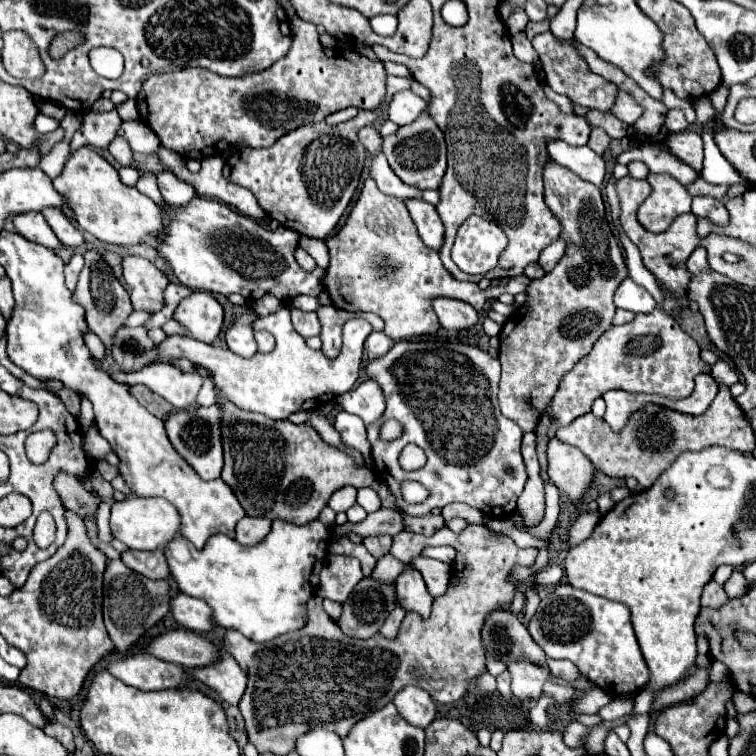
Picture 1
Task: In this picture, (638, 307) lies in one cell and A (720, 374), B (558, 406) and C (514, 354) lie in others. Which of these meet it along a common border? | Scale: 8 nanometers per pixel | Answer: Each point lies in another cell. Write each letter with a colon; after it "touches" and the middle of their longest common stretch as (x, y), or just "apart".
A: apart
B: touches (644, 313)
C: touches (616, 290)

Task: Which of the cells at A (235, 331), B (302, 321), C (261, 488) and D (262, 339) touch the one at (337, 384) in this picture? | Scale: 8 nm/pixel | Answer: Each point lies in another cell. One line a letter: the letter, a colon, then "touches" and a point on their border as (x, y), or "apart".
A: touches (240, 355)
B: touches (294, 327)
C: touches (250, 410)
D: touches (272, 335)

